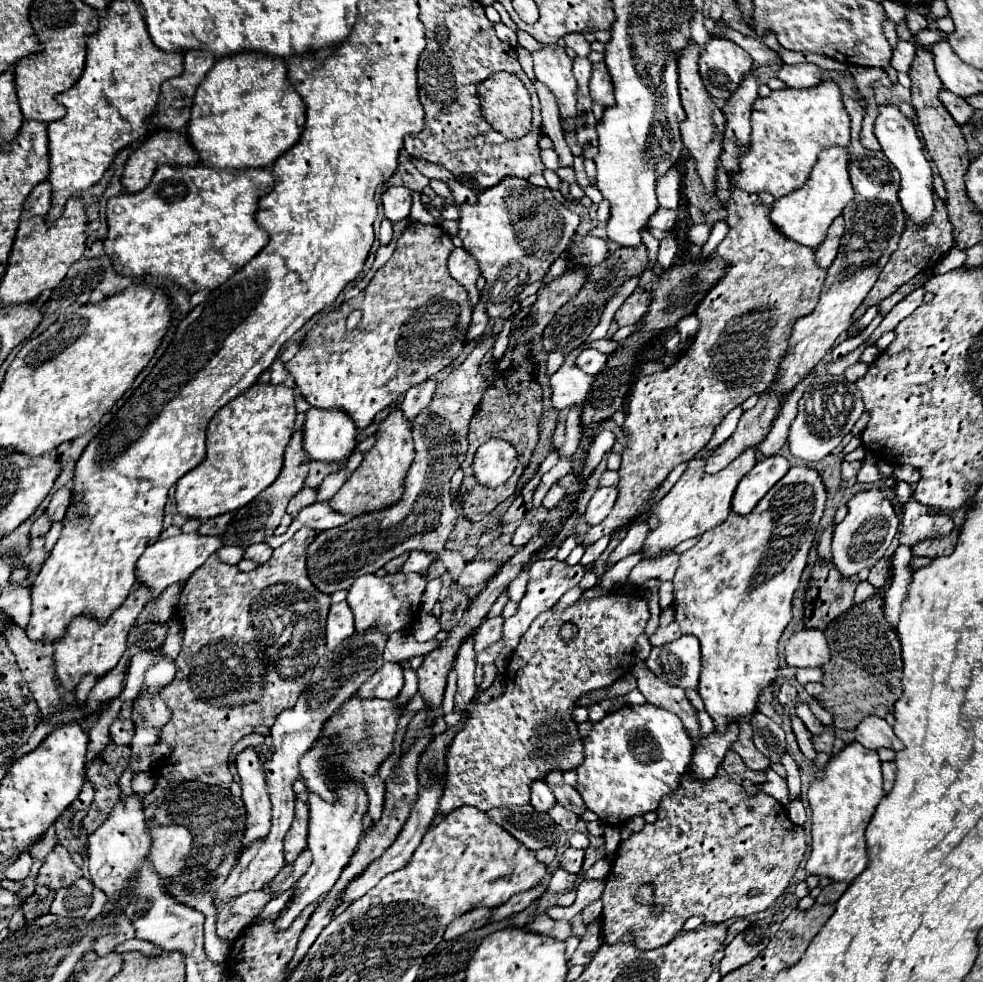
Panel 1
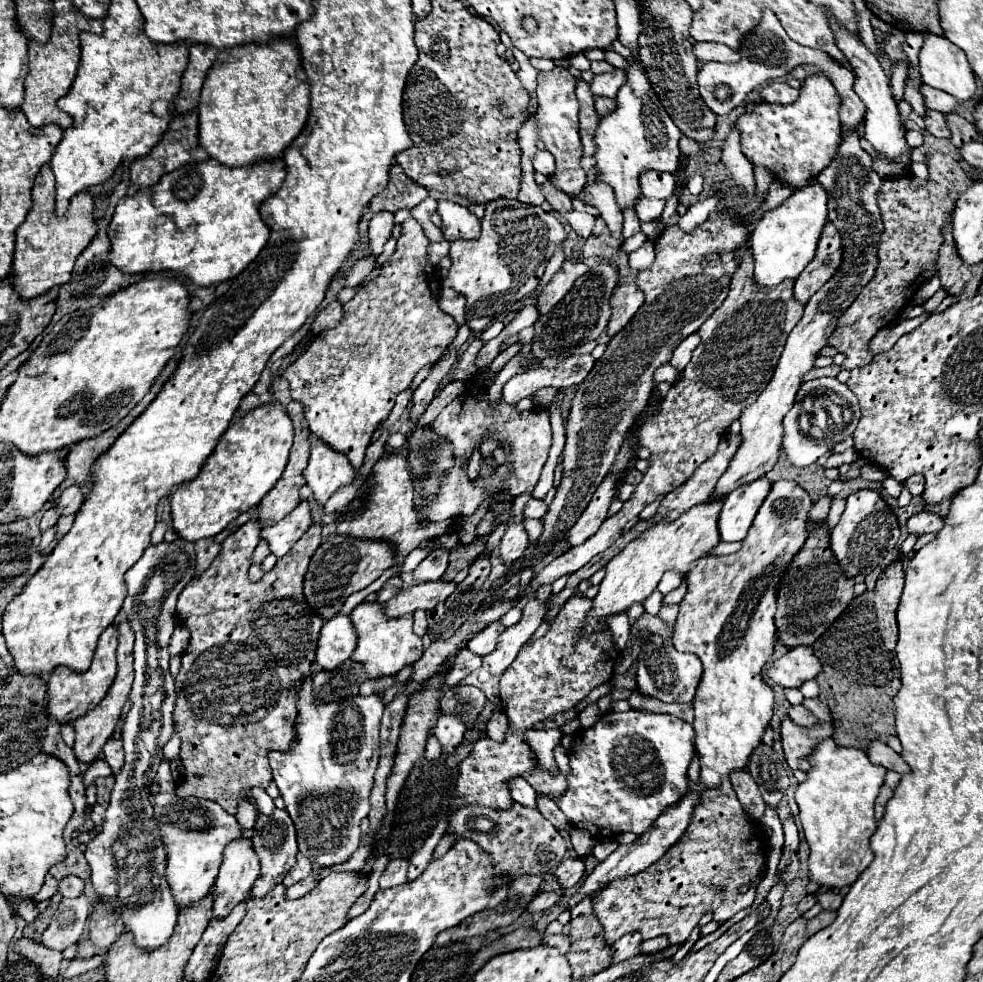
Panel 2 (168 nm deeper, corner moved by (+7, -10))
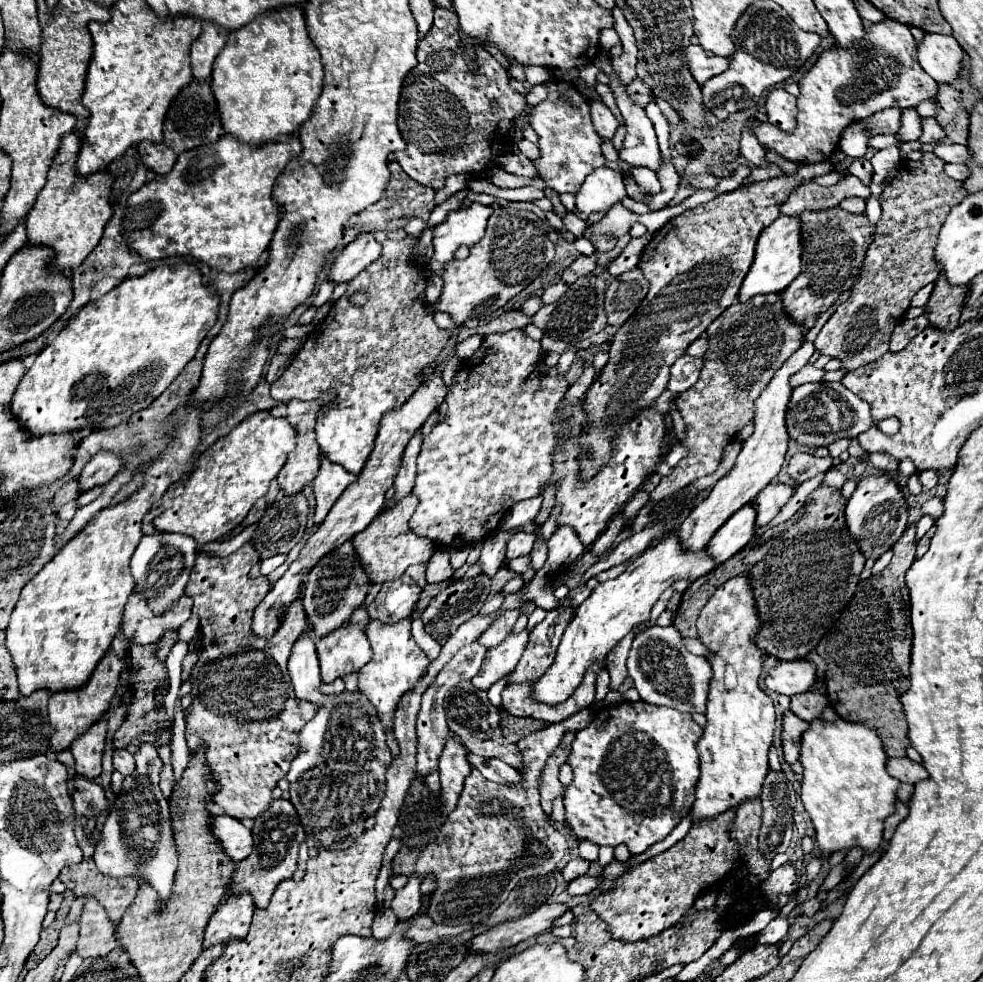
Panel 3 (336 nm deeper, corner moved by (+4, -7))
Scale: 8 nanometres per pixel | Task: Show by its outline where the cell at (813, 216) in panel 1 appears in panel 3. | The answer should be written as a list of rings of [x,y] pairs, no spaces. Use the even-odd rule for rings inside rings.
[[[779,216],[771,226],[767,226],[755,248],[755,260],[751,264],[749,274],[745,276],[741,290],[739,290],[739,302],[751,300],[757,294],[779,294],[783,292],[795,278],[797,272],[801,272],[801,222],[791,216]]]

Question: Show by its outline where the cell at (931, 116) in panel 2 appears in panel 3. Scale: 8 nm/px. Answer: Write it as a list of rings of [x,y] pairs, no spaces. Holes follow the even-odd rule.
[[[923,118],[923,120],[921,120],[921,126],[923,126],[923,134],[921,134],[919,140],[921,140],[923,144],[933,144],[933,142],[939,142],[939,140],[945,138],[945,130],[939,128],[937,120],[933,120],[933,118]]]

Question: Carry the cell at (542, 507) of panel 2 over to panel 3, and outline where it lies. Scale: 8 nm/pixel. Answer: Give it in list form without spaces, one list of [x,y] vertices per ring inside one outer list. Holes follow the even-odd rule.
[[[535,496],[535,498],[529,498],[529,500],[523,500],[523,502],[517,502],[503,518],[501,522],[501,528],[515,528],[519,524],[525,524],[525,522],[531,522],[539,508],[541,508],[541,502],[543,502],[543,496]]]

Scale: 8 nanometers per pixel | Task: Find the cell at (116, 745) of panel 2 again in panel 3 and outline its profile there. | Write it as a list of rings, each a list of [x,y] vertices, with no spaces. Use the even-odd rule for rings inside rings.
[[[115,750],[113,752],[113,766],[123,776],[131,776],[135,772],[135,760],[127,750]]]

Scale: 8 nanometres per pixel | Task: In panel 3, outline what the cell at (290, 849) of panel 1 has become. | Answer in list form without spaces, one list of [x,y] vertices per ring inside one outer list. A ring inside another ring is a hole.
[[[277,798],[271,800],[269,808],[255,818],[255,826],[253,826],[253,852],[251,856],[247,856],[245,860],[241,860],[233,872],[231,878],[231,892],[235,896],[239,896],[241,892],[249,892],[253,898],[255,908],[267,908],[269,900],[275,892],[275,888],[293,876],[293,872],[297,870],[297,850],[299,844],[305,840],[305,830],[301,826],[301,820],[293,808],[293,804],[285,798]]]

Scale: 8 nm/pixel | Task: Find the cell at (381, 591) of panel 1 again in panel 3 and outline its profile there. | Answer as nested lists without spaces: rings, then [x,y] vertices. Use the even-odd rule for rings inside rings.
[[[371,620],[365,634],[367,634],[369,642],[371,642],[373,658],[359,672],[359,690],[375,706],[375,710],[379,714],[379,720],[385,726],[385,732],[389,732],[389,730],[393,730],[393,714],[395,714],[401,698],[407,692],[415,690],[417,682],[427,672],[429,660],[427,660],[427,656],[423,654],[423,650],[415,644],[415,640],[411,636],[411,620],[401,620],[395,626]]]

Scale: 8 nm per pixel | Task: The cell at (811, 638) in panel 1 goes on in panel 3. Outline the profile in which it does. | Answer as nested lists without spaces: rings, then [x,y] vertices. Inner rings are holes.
[[[793,660],[785,664],[777,664],[769,670],[765,678],[765,686],[777,694],[795,696],[807,692],[815,682],[815,664],[809,660]]]

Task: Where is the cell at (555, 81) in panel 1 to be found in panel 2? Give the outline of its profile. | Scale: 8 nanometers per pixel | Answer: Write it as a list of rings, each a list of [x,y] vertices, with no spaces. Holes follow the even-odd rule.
[[[554,67],[548,73],[538,73],[538,129],[540,139],[546,145],[546,151],[550,151],[556,159],[556,171],[550,175],[550,181],[566,191],[568,195],[578,195],[586,183],[586,173],[580,167],[582,157],[582,145],[578,135],[578,101],[574,97],[574,75],[564,67]]]

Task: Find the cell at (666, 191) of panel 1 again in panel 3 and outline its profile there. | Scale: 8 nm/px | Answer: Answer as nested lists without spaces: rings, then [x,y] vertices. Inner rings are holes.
[[[601,50],[601,58],[595,62],[595,66],[609,76],[609,88],[613,90],[615,102],[625,118],[627,134],[623,140],[623,148],[619,150],[619,158],[625,160],[627,164],[641,164],[657,170],[661,166],[659,146],[657,146],[653,122],[649,120],[645,108],[637,106],[625,92],[625,86],[619,82],[611,66],[611,56],[607,50]]]

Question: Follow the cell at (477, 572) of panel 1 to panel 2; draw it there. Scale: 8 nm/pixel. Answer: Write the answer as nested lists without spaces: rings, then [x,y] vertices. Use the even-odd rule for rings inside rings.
[[[428,581],[428,583],[418,583],[410,587],[408,591],[400,591],[394,599],[386,603],[386,615],[398,617],[404,613],[414,613],[418,609],[432,609],[438,599],[446,599],[450,593],[454,593],[456,583],[454,581]]]

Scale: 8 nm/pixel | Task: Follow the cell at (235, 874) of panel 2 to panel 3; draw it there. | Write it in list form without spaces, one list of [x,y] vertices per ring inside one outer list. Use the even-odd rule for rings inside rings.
[[[249,894],[223,898],[217,912],[211,916],[207,924],[203,950],[215,944],[229,944],[233,940],[245,940],[253,910],[255,908],[253,908],[253,900],[249,900]]]

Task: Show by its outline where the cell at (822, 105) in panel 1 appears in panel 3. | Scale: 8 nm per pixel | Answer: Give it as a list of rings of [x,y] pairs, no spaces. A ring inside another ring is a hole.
[[[885,18],[865,28],[865,36],[849,48],[833,46],[825,50],[815,66],[801,78],[801,94],[797,98],[797,128],[793,134],[777,132],[769,122],[753,126],[759,142],[781,156],[815,164],[833,156],[843,130],[859,118],[867,118],[885,108],[915,108],[919,102],[937,94],[937,82],[917,62],[917,42],[909,28],[901,22]]]

